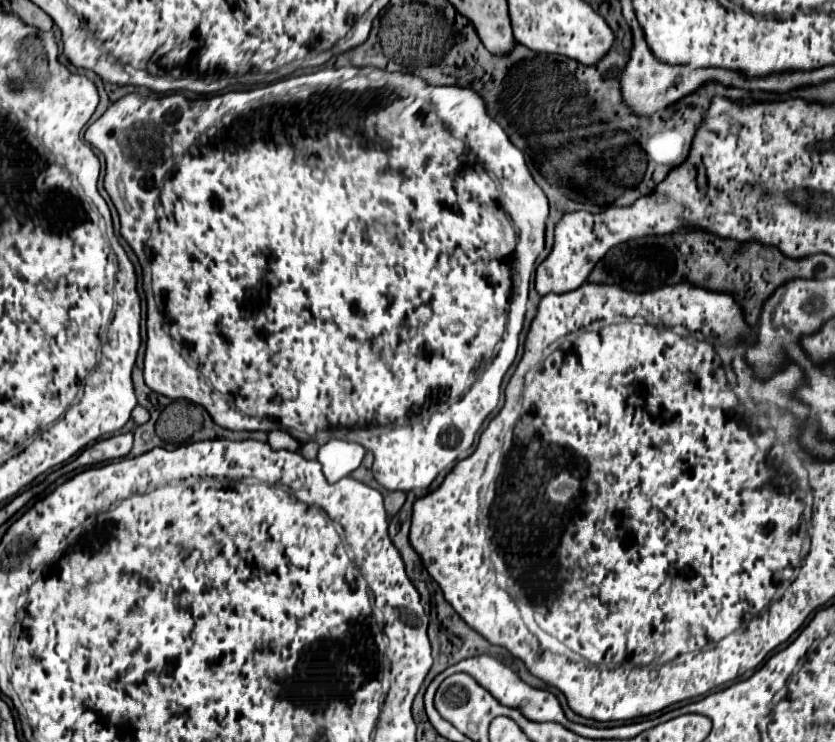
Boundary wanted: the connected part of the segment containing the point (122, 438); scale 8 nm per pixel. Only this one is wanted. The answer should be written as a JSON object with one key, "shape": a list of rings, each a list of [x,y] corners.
{"shape":[[[122,433],[122,435],[114,435],[110,439],[98,441],[96,445],[82,451],[82,467],[112,461],[112,459],[122,459],[130,453],[132,445],[134,445],[132,433]]]}

